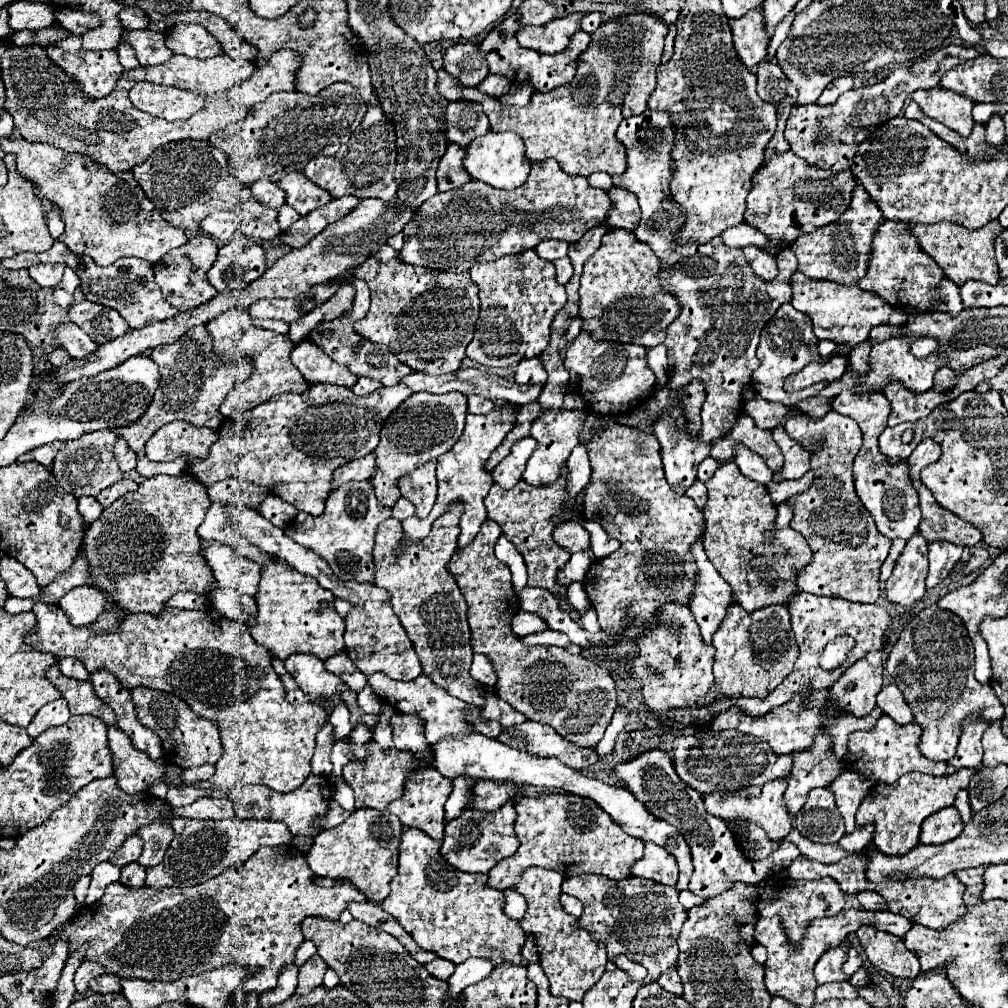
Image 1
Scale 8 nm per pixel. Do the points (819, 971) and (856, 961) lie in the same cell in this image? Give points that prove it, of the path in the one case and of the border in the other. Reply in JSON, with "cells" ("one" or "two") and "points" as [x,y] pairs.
{"cells":"two","points":[[847,946],[845,951],[848,953],[848,960],[846,960],[846,963],[843,965],[843,971],[848,976],[851,977]]}

